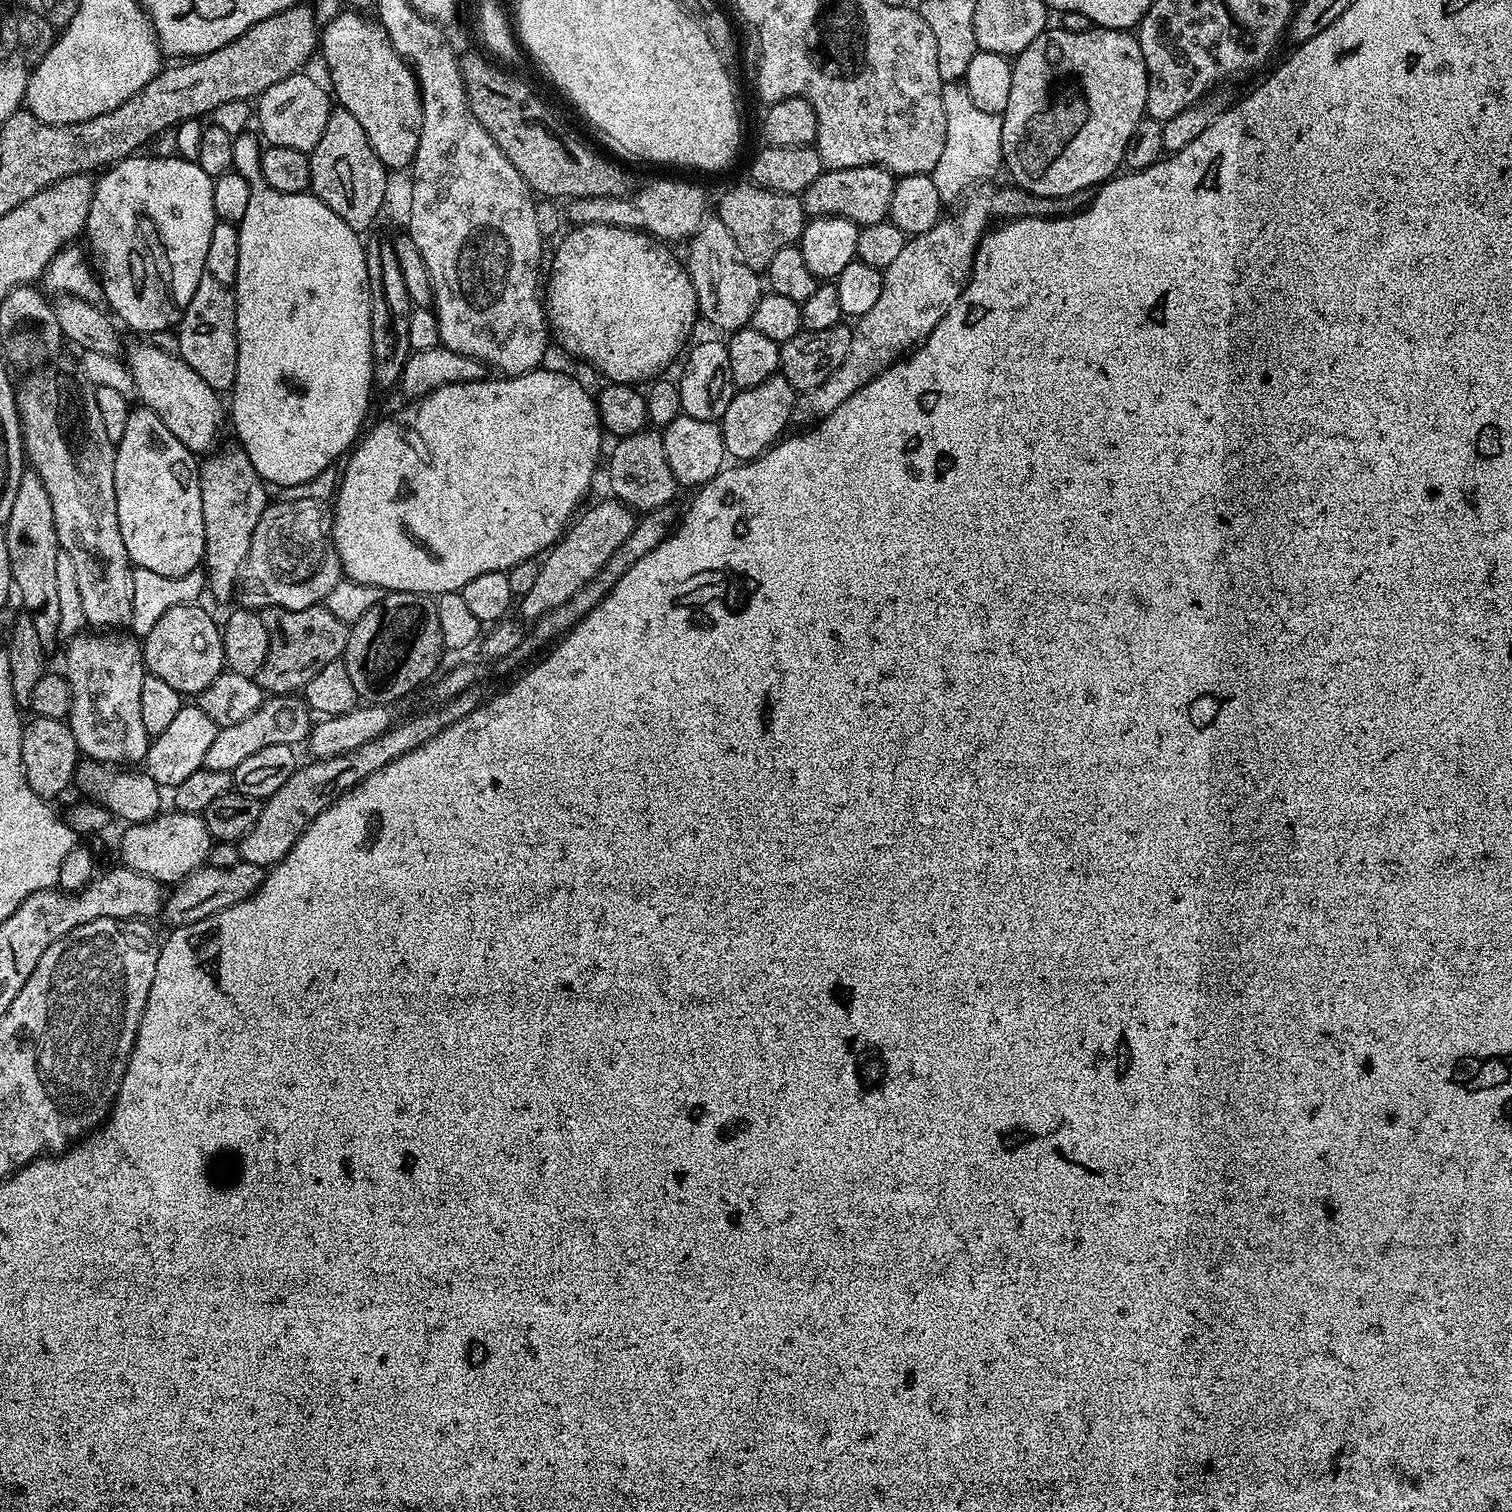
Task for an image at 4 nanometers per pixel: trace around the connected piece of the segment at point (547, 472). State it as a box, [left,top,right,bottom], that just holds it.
[332,372,602,598]

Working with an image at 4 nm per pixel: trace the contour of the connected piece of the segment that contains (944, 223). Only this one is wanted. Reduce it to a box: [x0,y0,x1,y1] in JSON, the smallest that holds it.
[792,187,1070,426]

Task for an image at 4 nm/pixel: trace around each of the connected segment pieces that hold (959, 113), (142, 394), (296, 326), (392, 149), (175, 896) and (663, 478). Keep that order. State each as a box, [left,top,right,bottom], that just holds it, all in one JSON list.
[[930,83,1004,202],[126,344,226,454],[230,178,374,490],[318,11,422,169],[162,862,265,928],[607,430,678,514]]

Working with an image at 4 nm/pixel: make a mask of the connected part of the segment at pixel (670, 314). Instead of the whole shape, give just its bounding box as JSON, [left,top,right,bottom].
[546,224,698,386]

